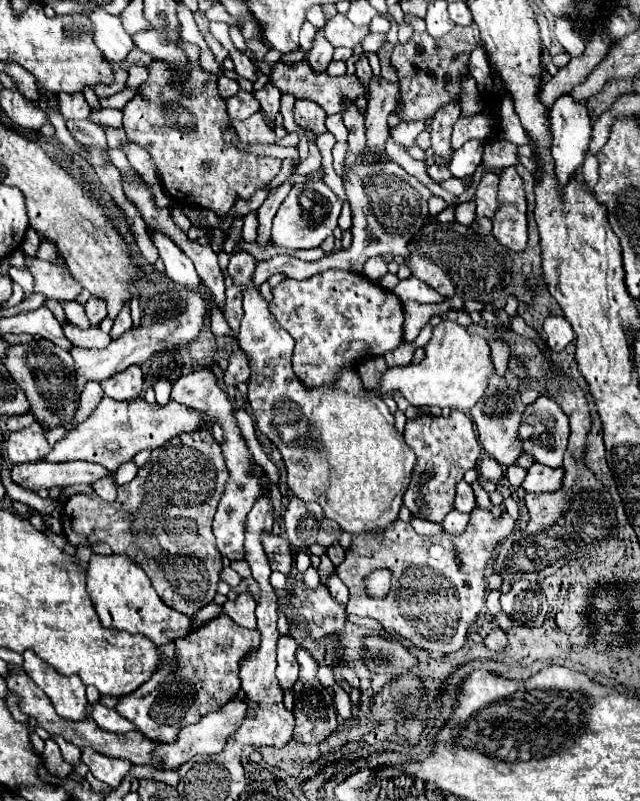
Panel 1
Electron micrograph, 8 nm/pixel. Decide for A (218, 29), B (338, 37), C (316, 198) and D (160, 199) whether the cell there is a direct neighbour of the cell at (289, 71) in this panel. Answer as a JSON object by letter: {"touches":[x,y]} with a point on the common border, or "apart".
{"A":"apart","B":"apart","C":"apart","D":"apart"}

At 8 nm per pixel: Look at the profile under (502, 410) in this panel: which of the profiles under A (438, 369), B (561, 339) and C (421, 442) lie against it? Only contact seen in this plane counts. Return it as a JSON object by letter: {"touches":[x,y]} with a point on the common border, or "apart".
{"A":{"touches":[484,391]},"B":"apart","C":{"touches":[475,431]}}

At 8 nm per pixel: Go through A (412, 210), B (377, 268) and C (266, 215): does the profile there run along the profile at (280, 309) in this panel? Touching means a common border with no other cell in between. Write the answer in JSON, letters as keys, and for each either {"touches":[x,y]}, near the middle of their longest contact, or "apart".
{"A":{"touches":[323,271]},"B":{"touches":[369,277]},"C":"apart"}

